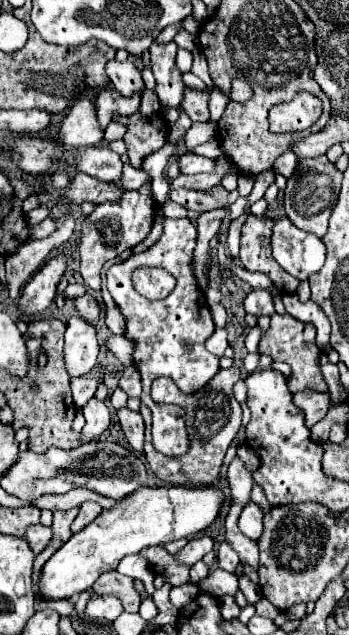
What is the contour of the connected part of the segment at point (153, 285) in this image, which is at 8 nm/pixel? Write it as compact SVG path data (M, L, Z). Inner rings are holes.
M152 266L136 268L132 274L132 280L136 280L134 282L136 290L151 300L166 298L176 286L176 278L170 272L166 272L164 268L152 268Z

